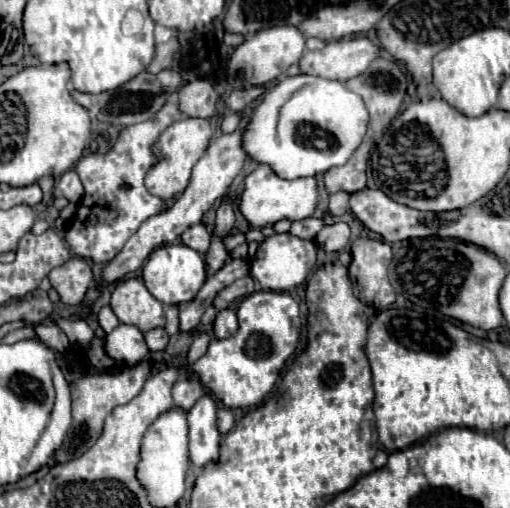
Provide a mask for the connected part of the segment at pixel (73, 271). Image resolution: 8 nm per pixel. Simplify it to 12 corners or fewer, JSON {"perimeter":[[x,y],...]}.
{"perimeter":[[71,258],[49,274],[63,304],[77,306],[93,286],[85,258]]}

